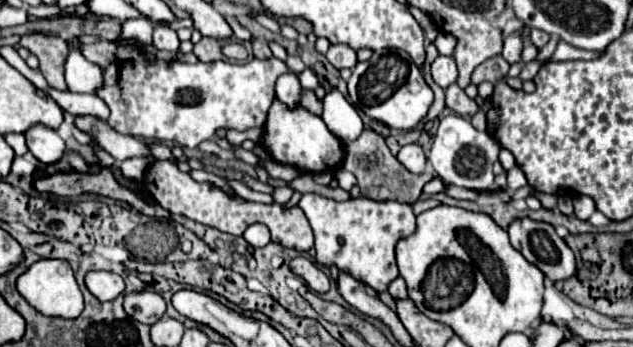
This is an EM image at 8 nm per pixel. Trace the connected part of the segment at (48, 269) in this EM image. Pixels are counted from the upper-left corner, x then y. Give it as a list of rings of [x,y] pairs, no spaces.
[[[55,258],[37,260],[17,278],[17,290],[35,310],[39,310],[45,316],[61,316],[73,320],[83,312],[83,294],[77,286],[77,280],[67,260],[55,260]]]

